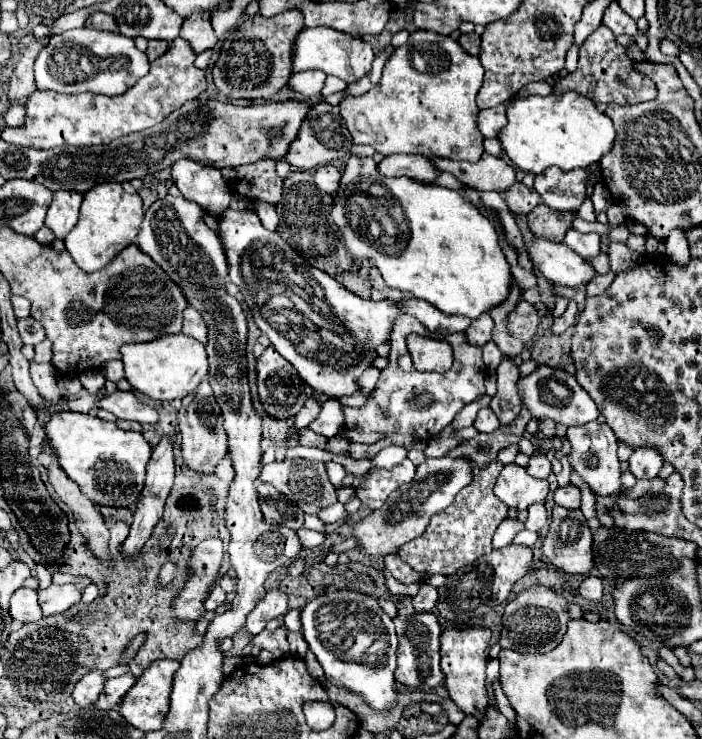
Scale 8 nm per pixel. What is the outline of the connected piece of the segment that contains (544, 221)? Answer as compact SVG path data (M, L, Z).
M538 204L526 218L534 236L546 238L552 242L562 242L566 230L572 226L570 212L552 212L544 204Z

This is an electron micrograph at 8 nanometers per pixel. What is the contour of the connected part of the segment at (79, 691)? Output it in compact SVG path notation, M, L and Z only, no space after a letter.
M96 670L96 672L86 674L86 676L76 684L76 688L74 688L74 692L72 692L72 698L76 700L76 704L88 708L88 706L92 706L92 704L96 702L98 694L102 692L102 688L104 688L104 676L102 676L102 672Z

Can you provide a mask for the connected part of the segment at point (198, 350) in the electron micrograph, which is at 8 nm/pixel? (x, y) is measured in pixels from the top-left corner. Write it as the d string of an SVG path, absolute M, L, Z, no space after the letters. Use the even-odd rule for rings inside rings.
M172 334L162 336L152 342L142 344L124 344L120 348L124 372L128 384L152 400L176 400L184 398L206 378L208 374L208 360L206 360L206 348L198 340L192 340L184 334Z

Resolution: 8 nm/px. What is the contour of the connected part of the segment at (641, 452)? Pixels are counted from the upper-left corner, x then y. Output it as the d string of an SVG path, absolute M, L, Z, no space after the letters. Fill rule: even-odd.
M638 448L636 452L632 452L628 462L630 462L628 470L634 474L636 480L656 478L664 464L660 452L656 452L654 448Z

